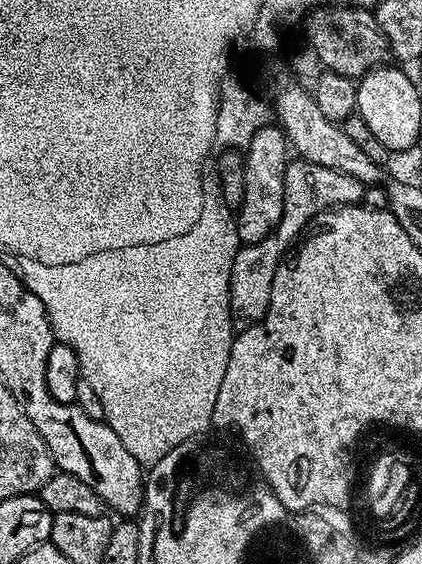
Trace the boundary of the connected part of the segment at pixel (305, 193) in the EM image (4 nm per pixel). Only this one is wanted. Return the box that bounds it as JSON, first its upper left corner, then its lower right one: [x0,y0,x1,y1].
[230,158,365,326]

